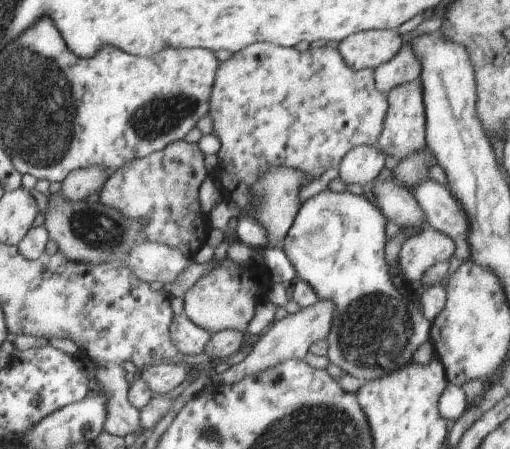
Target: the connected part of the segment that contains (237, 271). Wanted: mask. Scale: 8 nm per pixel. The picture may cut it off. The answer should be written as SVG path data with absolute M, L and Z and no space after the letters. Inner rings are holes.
M228 258L207 272L184 295L184 314L210 334L237 330L244 334L251 319L256 317L256 303L266 298L271 284L265 266L259 263L238 264Z

